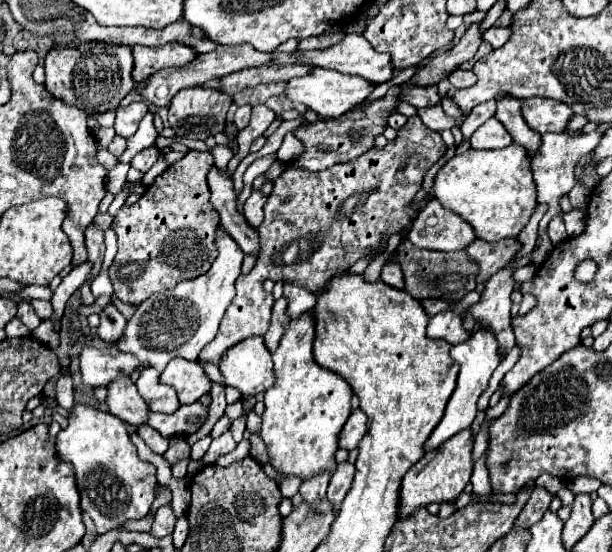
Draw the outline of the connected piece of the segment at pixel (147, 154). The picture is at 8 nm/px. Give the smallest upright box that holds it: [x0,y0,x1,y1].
[132,146,158,172]

